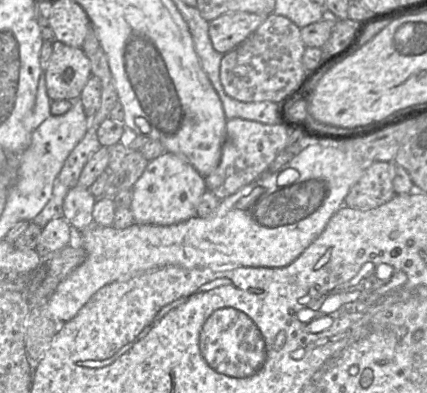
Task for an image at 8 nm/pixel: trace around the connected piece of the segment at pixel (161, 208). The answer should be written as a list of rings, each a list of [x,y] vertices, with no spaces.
[[[165,152],[150,161],[132,187],[132,210],[135,223],[169,226],[197,217],[197,207],[206,191],[205,177],[180,156]]]

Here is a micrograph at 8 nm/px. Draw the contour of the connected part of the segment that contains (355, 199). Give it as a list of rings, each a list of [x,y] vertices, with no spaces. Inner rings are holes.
[[[393,161],[369,163],[362,177],[346,195],[344,206],[374,209],[389,202],[396,195],[392,183],[394,165]]]

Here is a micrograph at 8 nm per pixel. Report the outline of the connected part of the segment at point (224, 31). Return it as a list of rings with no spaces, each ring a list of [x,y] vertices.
[[[229,12],[209,22],[214,49],[226,54],[245,41],[268,17],[249,12]]]

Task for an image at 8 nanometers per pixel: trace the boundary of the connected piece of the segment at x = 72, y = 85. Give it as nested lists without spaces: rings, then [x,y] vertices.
[[[52,42],[52,54],[45,73],[47,95],[52,101],[74,101],[92,75],[91,64],[81,47]]]

